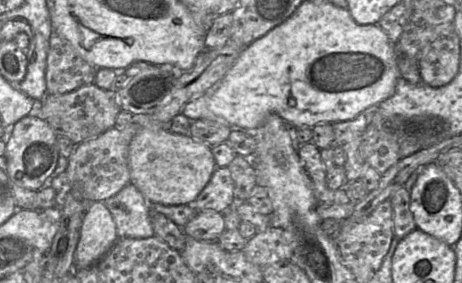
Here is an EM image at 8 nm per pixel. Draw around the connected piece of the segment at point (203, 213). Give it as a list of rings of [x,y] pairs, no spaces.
[[[212,209],[199,210],[183,227],[186,236],[200,241],[216,242],[226,230],[223,214]]]

